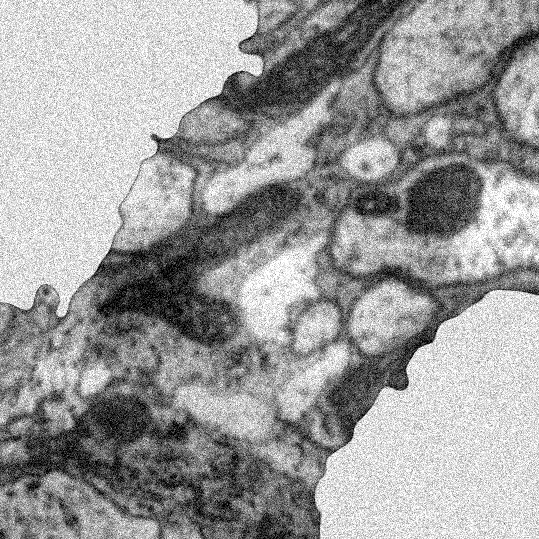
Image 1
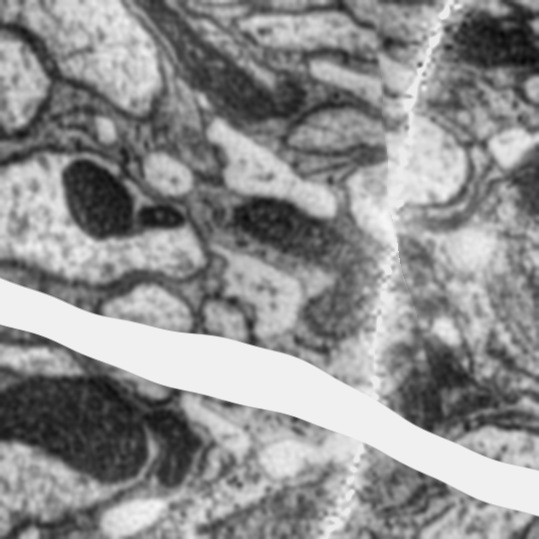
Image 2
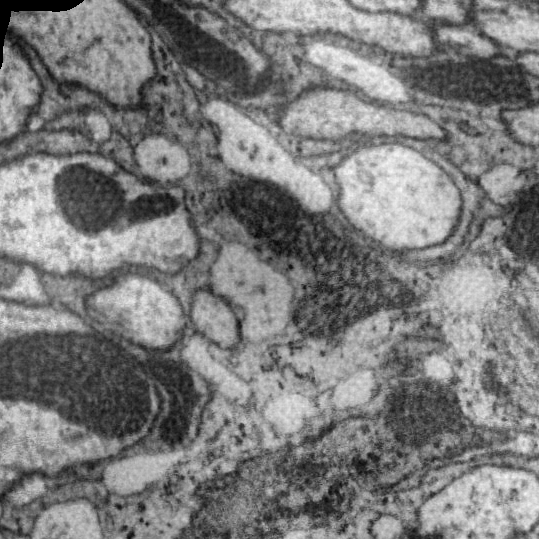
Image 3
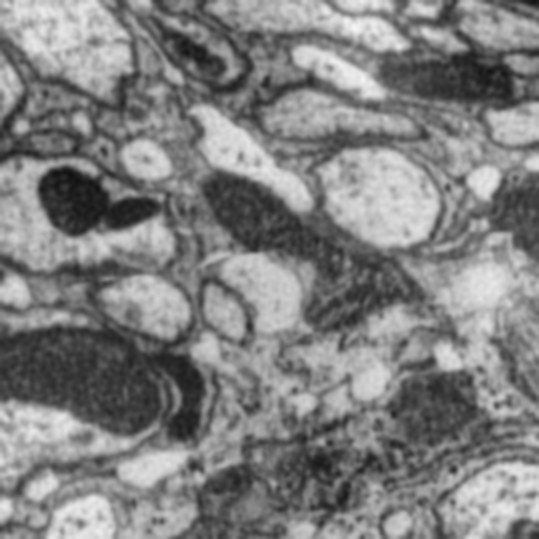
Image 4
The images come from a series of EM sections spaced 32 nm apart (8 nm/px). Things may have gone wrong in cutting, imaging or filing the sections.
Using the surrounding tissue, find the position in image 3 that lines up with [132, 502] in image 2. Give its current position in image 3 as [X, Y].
[137, 459]

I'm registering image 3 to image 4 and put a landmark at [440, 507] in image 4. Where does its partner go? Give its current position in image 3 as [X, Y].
[426, 510]

